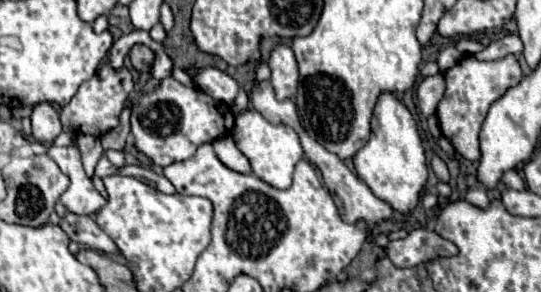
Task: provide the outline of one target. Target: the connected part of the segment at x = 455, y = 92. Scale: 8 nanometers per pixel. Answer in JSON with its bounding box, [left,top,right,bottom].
[436,54,522,160]

